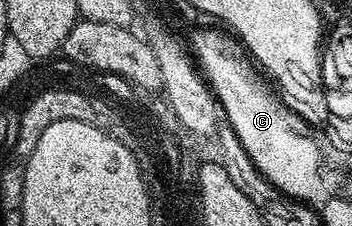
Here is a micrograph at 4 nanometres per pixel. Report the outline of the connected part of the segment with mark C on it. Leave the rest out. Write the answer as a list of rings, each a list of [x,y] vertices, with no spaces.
[[[195,26],[192,52],[206,82],[210,84],[210,90],[222,107],[225,122],[228,127],[230,123],[238,138],[237,146],[245,149],[258,175],[275,192],[283,191],[283,196],[316,210],[312,201],[322,201],[324,197],[328,197],[330,191],[328,187],[318,187],[318,183],[314,183],[314,167],[322,167],[324,164],[324,159],[320,159],[321,145],[314,147],[319,136],[306,135],[311,124],[302,120],[296,112],[289,111],[278,100],[279,92],[267,82],[263,72],[256,66],[246,48],[240,45],[239,40],[221,26],[210,26],[214,27]]]

